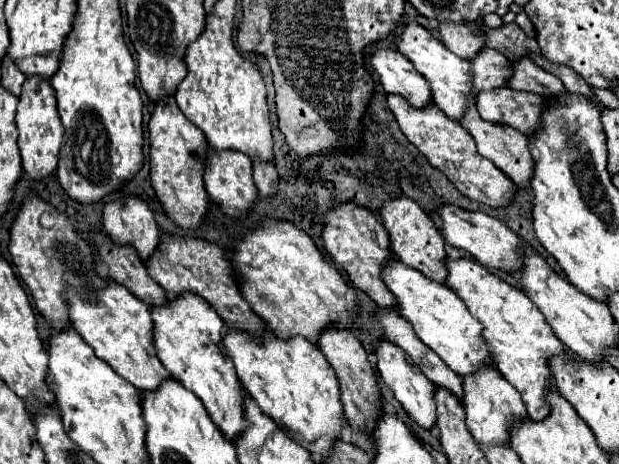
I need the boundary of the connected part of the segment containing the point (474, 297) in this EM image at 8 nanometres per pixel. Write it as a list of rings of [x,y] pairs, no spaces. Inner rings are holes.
[[[445,258],[445,268],[447,268],[445,286],[453,290],[467,304],[471,316],[485,326],[483,340],[489,348],[493,364],[521,394],[527,406],[527,414],[533,420],[545,418],[549,414],[549,406],[545,404],[543,394],[551,386],[547,358],[553,354],[563,356],[567,348],[553,334],[551,326],[545,322],[539,308],[521,290],[509,286],[505,280],[489,272],[479,262],[471,258],[457,258],[457,260]]]

